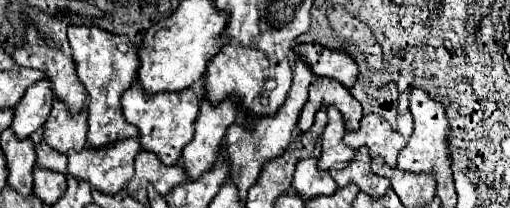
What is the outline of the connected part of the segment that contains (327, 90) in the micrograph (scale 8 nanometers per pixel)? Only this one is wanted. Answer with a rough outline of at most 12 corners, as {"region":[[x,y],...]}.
{"region":[[317,78],[299,118],[311,128],[321,104],[343,114],[347,130],[359,128],[361,104],[337,80]]}

